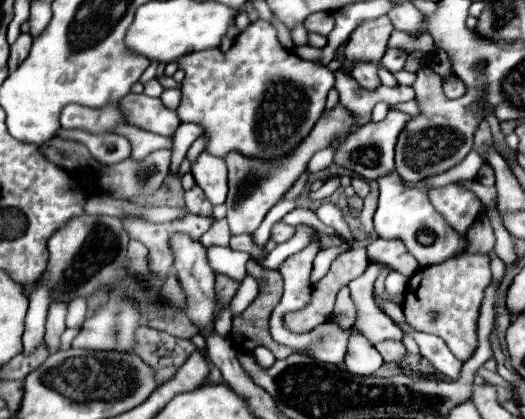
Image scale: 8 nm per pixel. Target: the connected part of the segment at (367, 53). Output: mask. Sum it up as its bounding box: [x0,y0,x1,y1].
[341,16,393,74]

